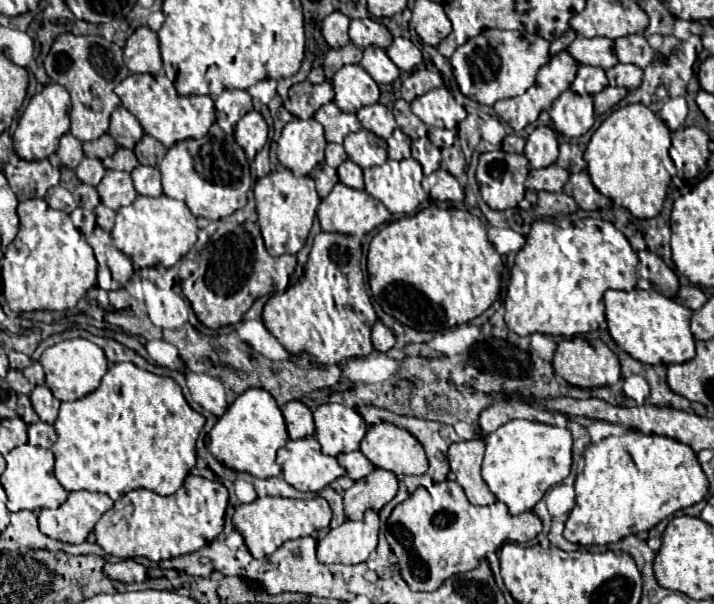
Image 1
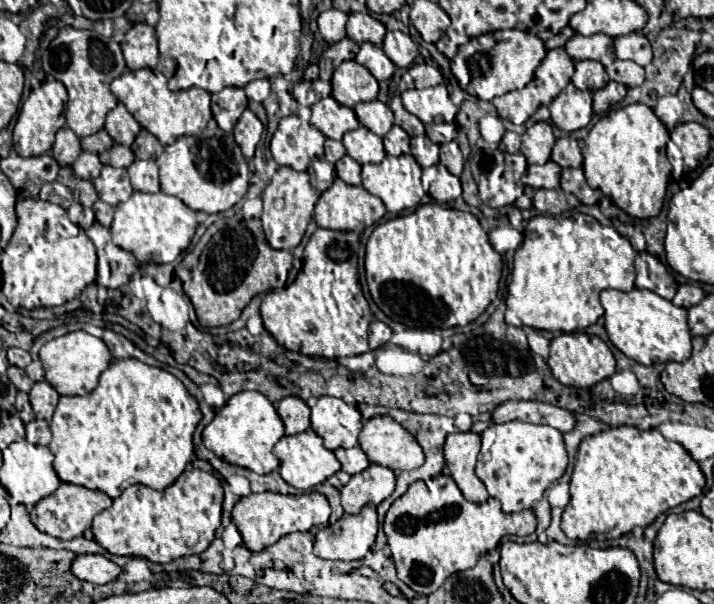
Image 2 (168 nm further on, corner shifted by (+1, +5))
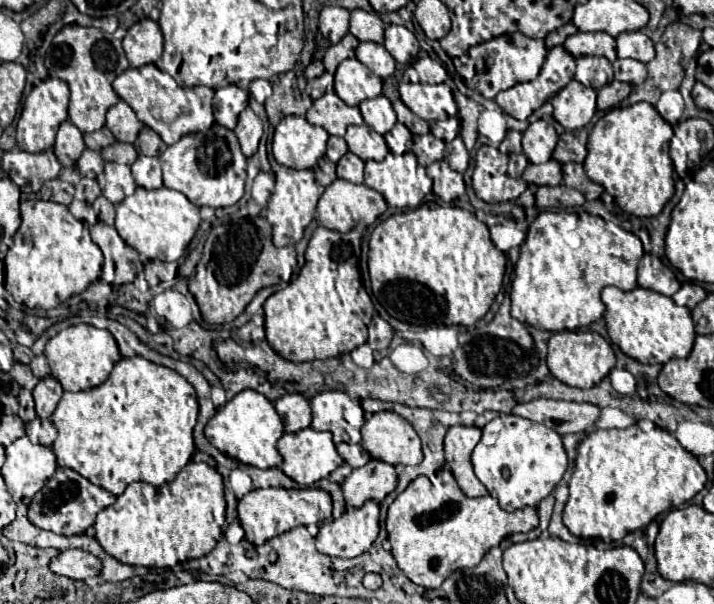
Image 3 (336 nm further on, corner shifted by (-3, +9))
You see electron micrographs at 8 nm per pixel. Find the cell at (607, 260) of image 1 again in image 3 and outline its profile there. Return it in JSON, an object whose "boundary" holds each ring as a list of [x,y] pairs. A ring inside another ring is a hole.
{"boundary":[[[540,212],[538,218],[528,228],[528,236],[526,236],[526,240],[524,240],[524,244],[520,248],[520,258],[518,258],[518,264],[514,268],[516,278],[512,282],[512,292],[510,292],[510,298],[512,298],[512,316],[516,320],[524,318],[526,324],[530,324],[530,326],[534,326],[538,330],[560,332],[560,330],[578,330],[578,328],[584,328],[584,326],[596,322],[604,314],[604,310],[606,310],[606,306],[600,302],[600,292],[602,292],[604,286],[626,286],[626,290],[632,290],[632,288],[638,286],[636,284],[636,266],[638,266],[642,254],[644,254],[642,242],[632,232],[626,232],[620,226],[612,224],[612,222],[604,222],[600,216],[592,216],[588,212]]]}

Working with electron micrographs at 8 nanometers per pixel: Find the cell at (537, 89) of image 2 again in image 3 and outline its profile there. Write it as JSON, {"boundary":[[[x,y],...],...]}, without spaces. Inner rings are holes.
{"boundary":[[[554,46],[552,50],[548,50],[548,56],[546,56],[546,62],[538,74],[536,80],[532,82],[524,82],[524,84],[516,84],[504,92],[500,92],[494,100],[498,102],[498,106],[514,116],[516,120],[526,120],[534,110],[538,110],[546,100],[550,100],[558,90],[562,90],[572,78],[574,78],[574,70],[576,70],[576,62],[572,58],[570,52],[566,52],[564,46]]]}

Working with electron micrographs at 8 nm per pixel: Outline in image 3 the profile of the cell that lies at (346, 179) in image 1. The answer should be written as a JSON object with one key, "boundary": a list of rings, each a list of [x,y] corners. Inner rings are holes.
{"boundary":[[[346,152],[342,156],[342,160],[338,160],[338,178],[354,182],[354,184],[362,184],[362,172],[364,172],[364,160],[360,160],[356,154]]]}

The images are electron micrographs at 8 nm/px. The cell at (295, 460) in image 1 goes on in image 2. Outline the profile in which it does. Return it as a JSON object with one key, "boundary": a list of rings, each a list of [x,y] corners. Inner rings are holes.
{"boundary":[[[308,428],[306,432],[300,432],[300,434],[294,434],[294,436],[282,436],[276,446],[274,446],[274,454],[278,456],[280,460],[280,476],[294,488],[298,490],[308,490],[316,484],[322,484],[328,476],[336,474],[340,470],[340,462],[336,460],[334,452],[324,448],[322,444],[322,438],[312,430]]]}

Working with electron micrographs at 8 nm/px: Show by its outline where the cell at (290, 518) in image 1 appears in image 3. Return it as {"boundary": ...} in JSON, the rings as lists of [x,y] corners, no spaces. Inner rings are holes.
{"boundary":[[[264,488],[252,490],[238,502],[238,518],[246,532],[246,540],[260,546],[278,534],[284,534],[296,526],[320,524],[332,518],[332,498],[320,488]]]}

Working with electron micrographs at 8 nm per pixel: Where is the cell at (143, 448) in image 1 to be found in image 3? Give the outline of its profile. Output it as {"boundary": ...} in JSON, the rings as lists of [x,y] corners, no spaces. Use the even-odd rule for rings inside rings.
{"boundary":[[[142,356],[122,358],[104,384],[84,392],[64,392],[52,414],[58,430],[52,450],[58,466],[72,468],[120,496],[130,482],[162,486],[176,478],[196,450],[192,438],[196,418],[196,390],[176,370]]]}

